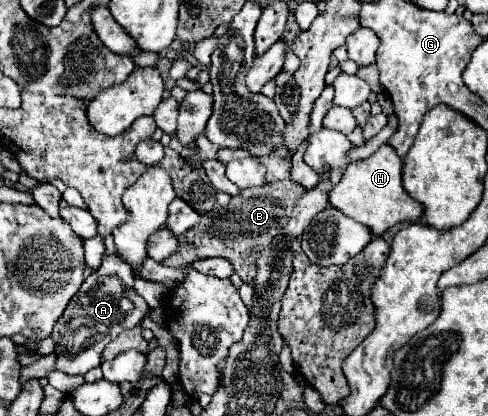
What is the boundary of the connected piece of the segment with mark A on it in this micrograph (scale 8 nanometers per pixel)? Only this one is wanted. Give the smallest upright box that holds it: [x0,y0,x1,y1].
[50,254,150,376]

